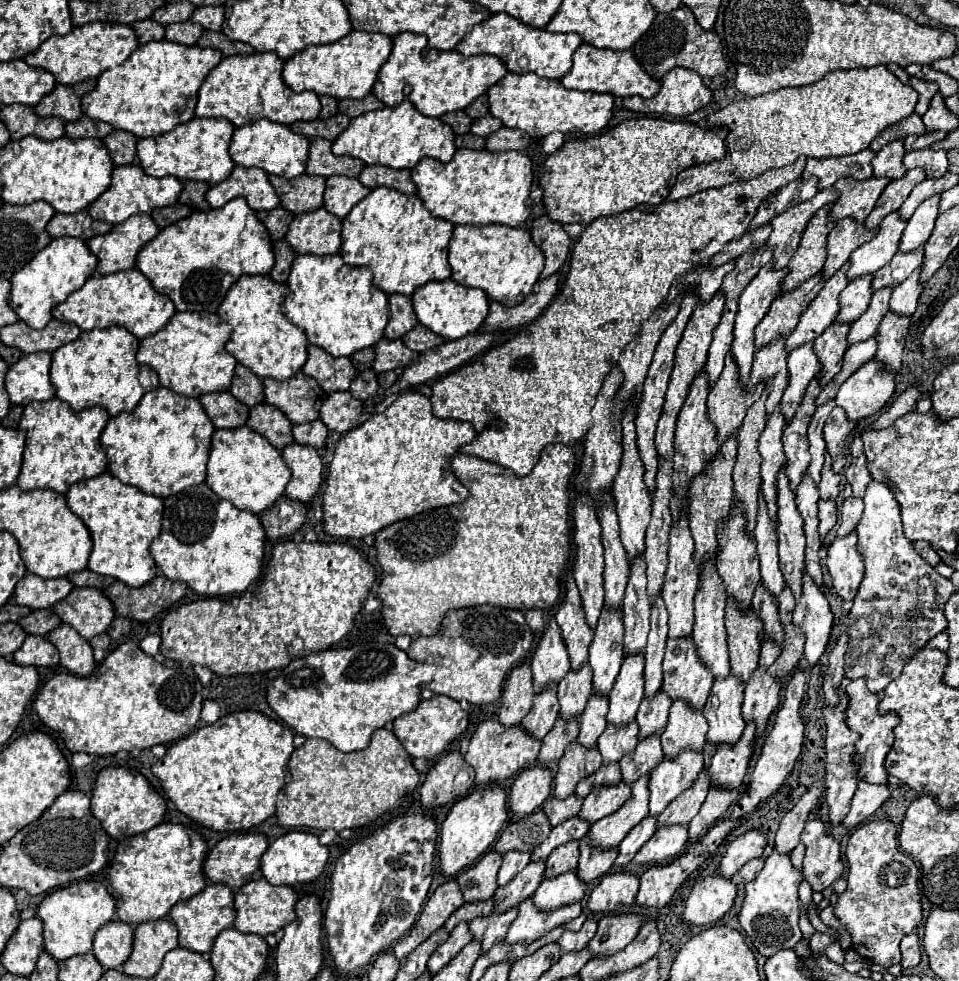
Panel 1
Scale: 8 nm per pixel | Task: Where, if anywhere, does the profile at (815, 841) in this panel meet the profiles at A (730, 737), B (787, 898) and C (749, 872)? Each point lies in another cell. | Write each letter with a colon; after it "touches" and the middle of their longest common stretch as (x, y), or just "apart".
A: apart
B: touches (802, 873)
C: apart

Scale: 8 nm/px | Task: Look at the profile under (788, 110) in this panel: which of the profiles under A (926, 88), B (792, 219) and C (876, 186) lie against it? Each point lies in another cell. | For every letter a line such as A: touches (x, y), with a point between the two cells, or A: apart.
A: touches (905, 84)
B: apart
C: apart

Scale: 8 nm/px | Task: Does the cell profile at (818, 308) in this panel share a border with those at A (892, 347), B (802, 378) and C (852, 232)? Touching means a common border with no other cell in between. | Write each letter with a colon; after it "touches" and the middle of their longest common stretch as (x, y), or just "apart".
A: apart
B: touches (800, 346)
C: touches (837, 271)

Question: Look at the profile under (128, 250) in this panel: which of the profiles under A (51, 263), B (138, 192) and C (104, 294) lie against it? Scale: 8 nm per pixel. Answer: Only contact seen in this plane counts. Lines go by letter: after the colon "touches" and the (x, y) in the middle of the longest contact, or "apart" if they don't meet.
A: touches (93, 254)
B: touches (131, 217)
C: touches (115, 272)

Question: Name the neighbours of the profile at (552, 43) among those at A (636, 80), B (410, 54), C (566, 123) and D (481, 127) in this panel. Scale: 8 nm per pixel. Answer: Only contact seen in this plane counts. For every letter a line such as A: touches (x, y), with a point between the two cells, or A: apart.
A: touches (572, 61)
B: touches (484, 54)
C: touches (535, 74)
D: apart

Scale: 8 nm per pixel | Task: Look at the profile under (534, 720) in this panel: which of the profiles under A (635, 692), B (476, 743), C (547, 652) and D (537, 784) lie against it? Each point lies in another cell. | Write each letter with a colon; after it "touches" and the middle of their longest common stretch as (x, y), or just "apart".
A: apart
B: touches (529, 734)
C: touches (547, 688)
D: apart

